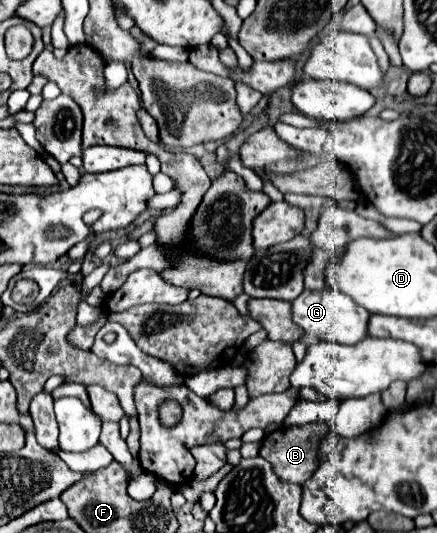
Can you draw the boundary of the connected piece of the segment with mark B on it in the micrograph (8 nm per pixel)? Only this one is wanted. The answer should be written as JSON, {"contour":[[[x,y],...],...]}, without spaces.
{"contour":[[[303,424],[303,426],[291,426],[291,428],[277,428],[269,434],[265,434],[261,448],[259,448],[259,456],[269,460],[269,464],[273,464],[273,472],[277,472],[277,476],[287,482],[287,484],[303,484],[305,480],[309,480],[309,476],[315,472],[317,468],[317,448],[319,448],[319,440],[329,432],[327,424]]]}

